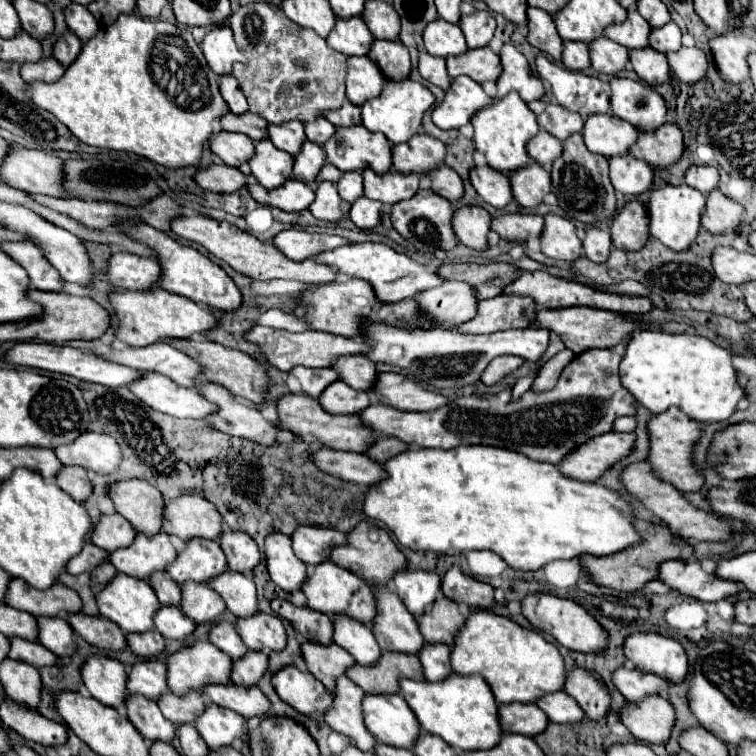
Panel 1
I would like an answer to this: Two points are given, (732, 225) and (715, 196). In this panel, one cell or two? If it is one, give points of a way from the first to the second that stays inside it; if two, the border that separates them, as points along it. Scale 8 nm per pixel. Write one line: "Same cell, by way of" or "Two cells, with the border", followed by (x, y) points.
Same cell, by way of (728, 210)

